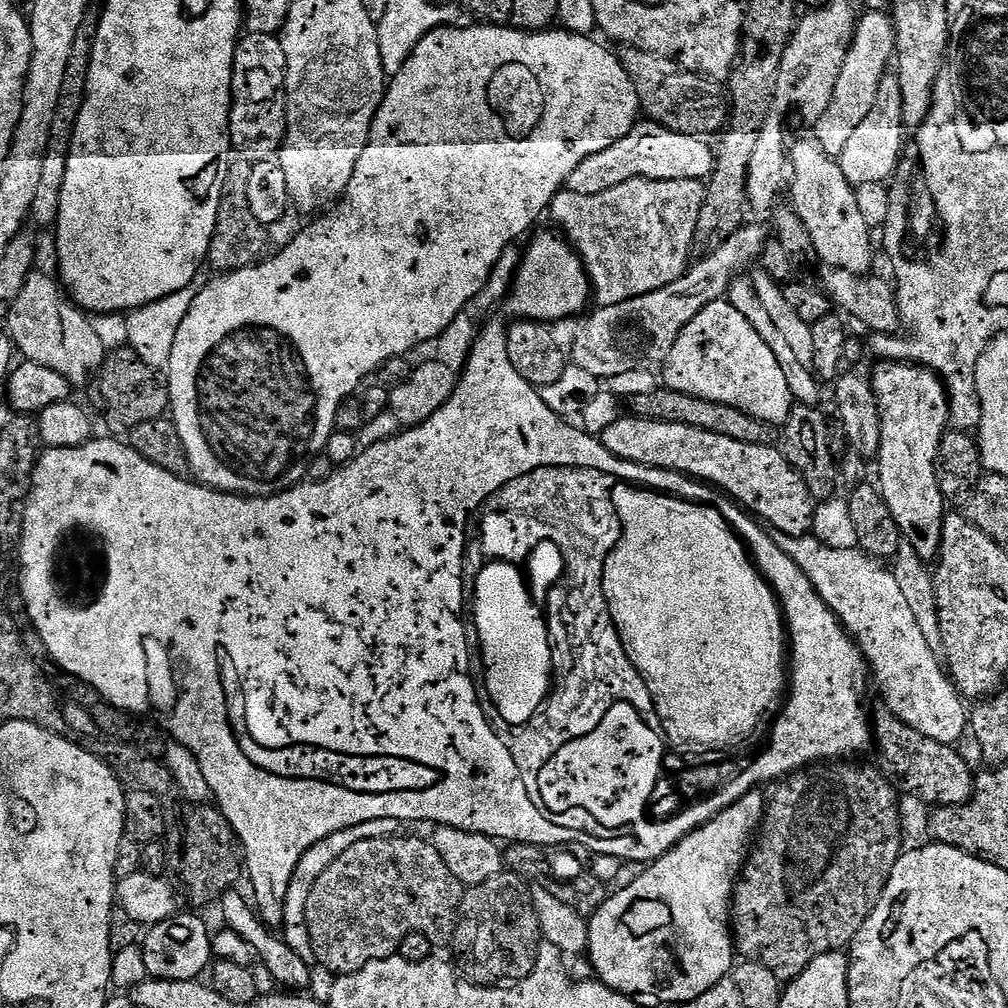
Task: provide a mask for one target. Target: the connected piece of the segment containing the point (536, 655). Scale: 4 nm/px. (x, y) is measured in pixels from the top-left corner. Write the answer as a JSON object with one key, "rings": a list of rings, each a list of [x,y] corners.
{"rings":[[[464,566],[464,629],[466,630],[466,675],[470,676],[476,704],[490,704],[488,714],[502,714],[522,722],[540,702],[548,678],[546,632],[538,610],[532,608],[524,582],[506,580],[512,568],[506,566]]]}

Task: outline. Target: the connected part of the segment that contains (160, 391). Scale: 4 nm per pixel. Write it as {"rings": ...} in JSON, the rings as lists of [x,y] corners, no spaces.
{"rings":[[[128,346],[113,351],[100,365],[87,385],[88,396],[92,399],[93,406],[100,411],[101,418],[116,431],[113,433],[127,433],[140,423],[157,420],[169,411],[168,389],[165,381],[156,376],[159,376],[157,369],[148,366],[139,354]]]}

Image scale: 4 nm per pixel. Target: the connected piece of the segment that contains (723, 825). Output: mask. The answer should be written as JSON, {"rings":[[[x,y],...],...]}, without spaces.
{"rings":[[[753,790],[746,793],[742,798],[738,798],[729,808],[724,808],[718,815],[708,820],[700,828],[695,828],[688,833],[680,843],[675,844],[667,853],[655,863],[649,863],[643,869],[641,876],[636,876],[621,892],[613,891],[604,905],[592,913],[588,923],[588,947],[587,955],[592,955],[592,968],[595,979],[604,984],[607,988],[612,988],[615,992],[623,992],[625,996],[641,998],[640,996],[653,996],[656,1000],[661,1000],[664,1004],[680,1004],[687,1006],[691,1000],[706,994],[710,986],[714,986],[719,980],[725,979],[734,967],[734,932],[730,927],[730,917],[732,915],[732,893],[736,891],[736,882],[740,875],[740,870],[747,860],[750,849],[754,844],[754,837],[757,835],[760,822],[764,818],[764,805],[766,796],[763,791]]]}

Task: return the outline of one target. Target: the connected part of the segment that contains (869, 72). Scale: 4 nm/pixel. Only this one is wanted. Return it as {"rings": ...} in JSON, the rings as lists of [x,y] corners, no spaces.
{"rings":[[[863,13],[853,32],[852,44],[848,48],[846,62],[843,63],[835,83],[830,106],[813,125],[814,138],[826,150],[828,156],[838,158],[846,148],[847,139],[853,137],[854,130],[861,125],[863,118],[871,115],[875,109],[878,88],[888,62],[891,63],[895,57],[895,49],[896,31],[893,19],[887,13]]]}

